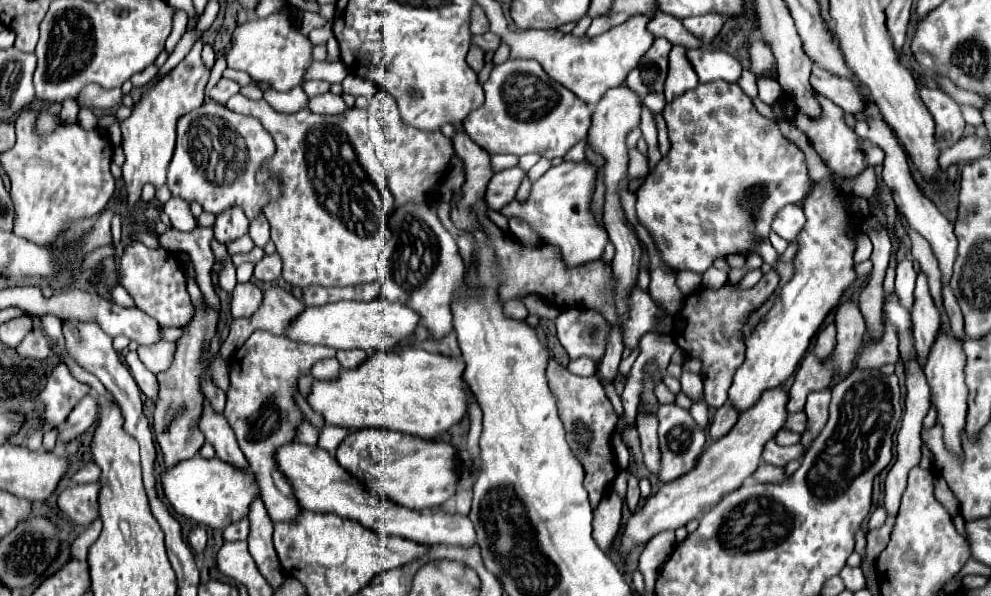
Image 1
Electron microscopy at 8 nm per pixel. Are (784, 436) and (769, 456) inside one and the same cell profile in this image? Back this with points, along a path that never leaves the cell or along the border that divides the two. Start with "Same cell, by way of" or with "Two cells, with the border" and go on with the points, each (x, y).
Two cells, with the border (774, 439), (778, 444), (781, 444), (782, 446), (791, 446), (792, 444), (797, 444), (800, 441)

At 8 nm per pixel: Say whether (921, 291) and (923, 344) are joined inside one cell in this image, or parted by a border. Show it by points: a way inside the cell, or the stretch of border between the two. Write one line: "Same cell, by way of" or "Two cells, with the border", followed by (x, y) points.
Same cell, by way of (927, 316), (926, 344)

